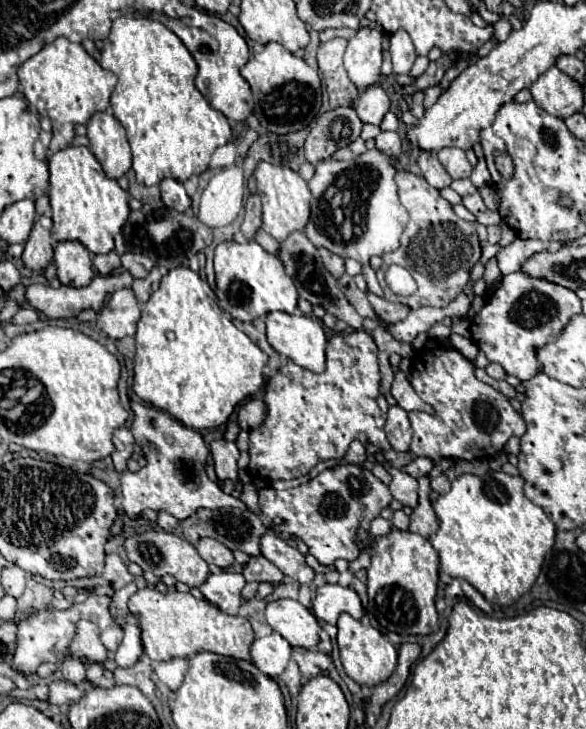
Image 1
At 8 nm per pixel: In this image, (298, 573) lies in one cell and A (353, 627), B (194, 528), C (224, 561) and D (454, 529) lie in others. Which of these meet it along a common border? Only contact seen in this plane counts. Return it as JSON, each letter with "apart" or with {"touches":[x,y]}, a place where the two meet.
{"A":"apart","B":{"touches":[259,540]},"C":"apart","D":"apart"}

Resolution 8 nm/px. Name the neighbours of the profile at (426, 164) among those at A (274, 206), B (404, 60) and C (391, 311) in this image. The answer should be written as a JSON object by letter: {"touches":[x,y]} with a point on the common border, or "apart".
{"A":"apart","B":"apart","C":"apart"}

